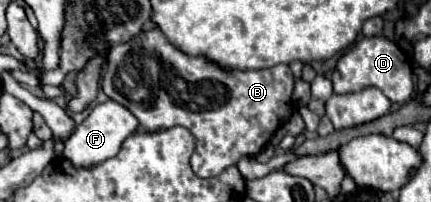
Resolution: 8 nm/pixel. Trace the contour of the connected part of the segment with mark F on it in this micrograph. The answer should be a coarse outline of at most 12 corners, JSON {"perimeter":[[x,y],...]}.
{"perimeter":[[114,101],[94,105],[64,143],[76,169],[120,151],[138,119]]}

